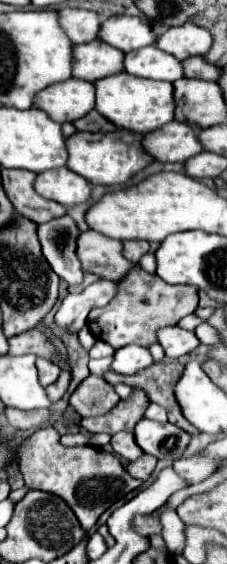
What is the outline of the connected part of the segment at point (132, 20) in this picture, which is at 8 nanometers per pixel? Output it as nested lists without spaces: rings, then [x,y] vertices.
[[[111,16],[103,22],[103,32],[99,32],[99,38],[123,52],[131,52],[157,44],[159,34],[153,30],[153,24],[145,18]]]

